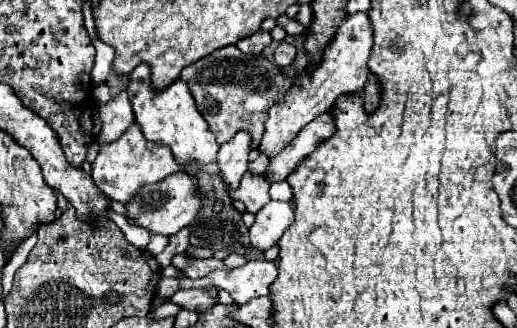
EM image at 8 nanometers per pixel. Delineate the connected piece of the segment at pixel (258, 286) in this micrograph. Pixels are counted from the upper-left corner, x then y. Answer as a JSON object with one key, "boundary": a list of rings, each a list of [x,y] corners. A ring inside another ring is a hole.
{"boundary":[[[247,261],[237,269],[217,269],[201,279],[190,279],[179,269],[170,265],[162,269],[165,277],[178,280],[180,289],[203,289],[203,287],[221,287],[231,293],[233,301],[243,305],[243,301],[251,301],[253,297],[269,295],[271,281],[277,277],[277,267],[273,261]]]}

